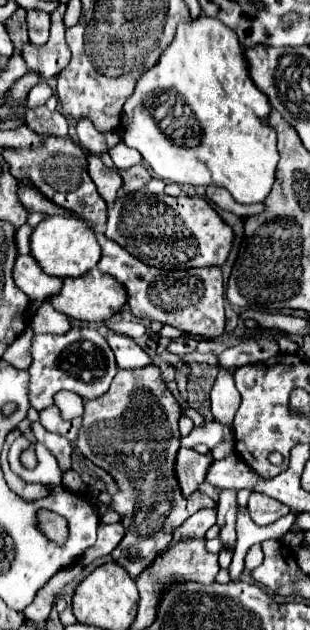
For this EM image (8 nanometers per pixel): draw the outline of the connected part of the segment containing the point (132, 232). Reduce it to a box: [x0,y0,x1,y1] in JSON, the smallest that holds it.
[106,191,234,269]

